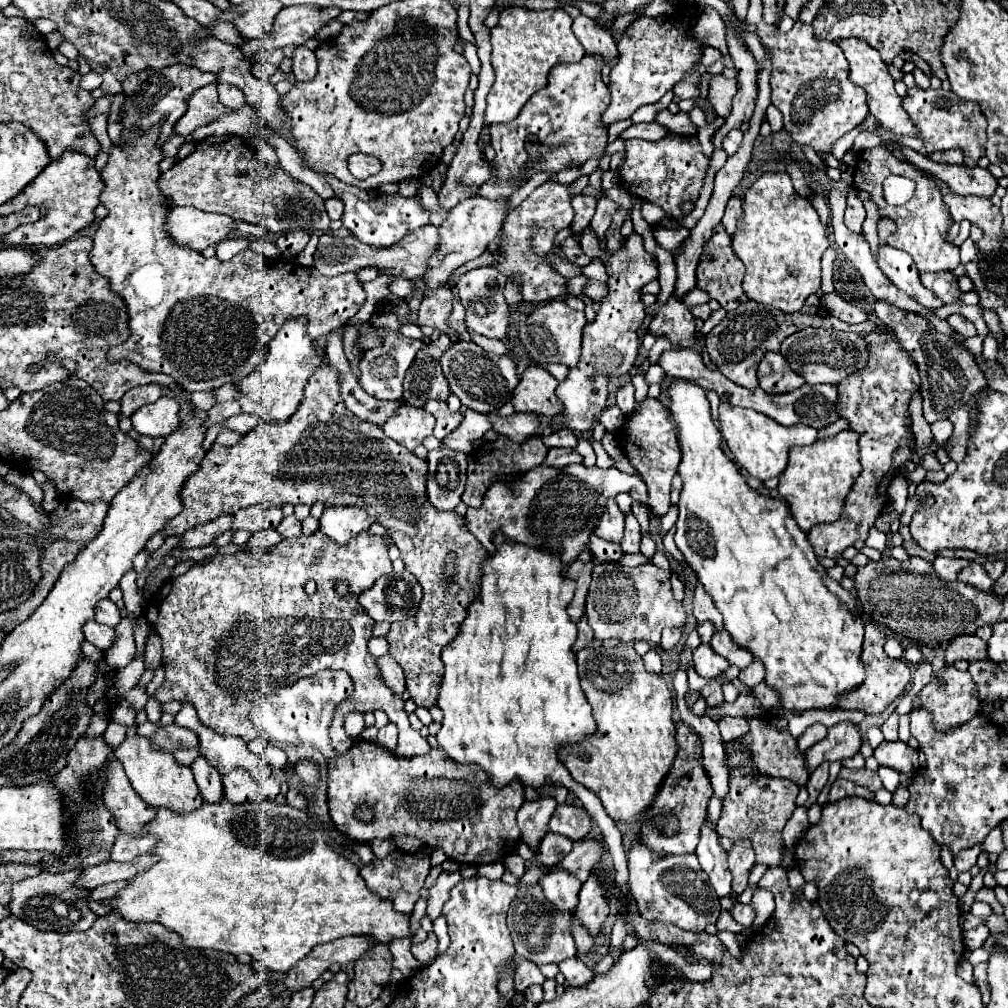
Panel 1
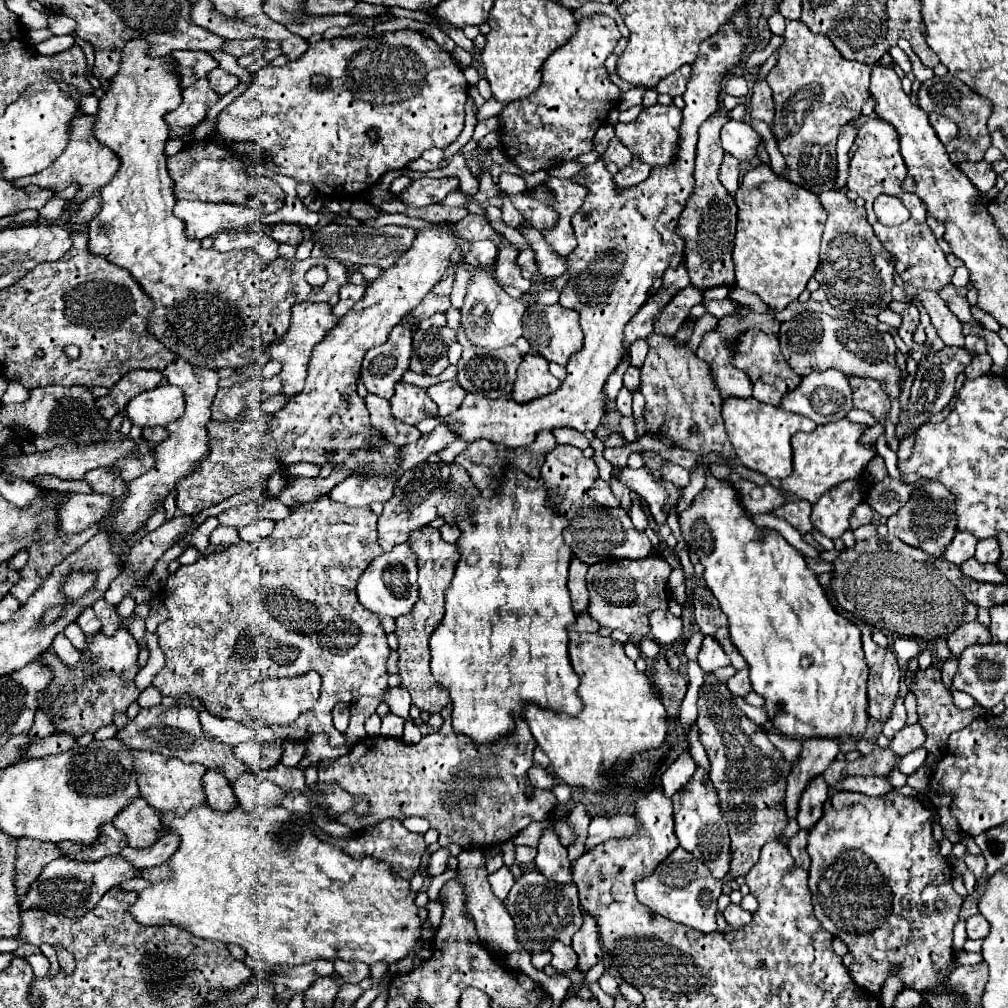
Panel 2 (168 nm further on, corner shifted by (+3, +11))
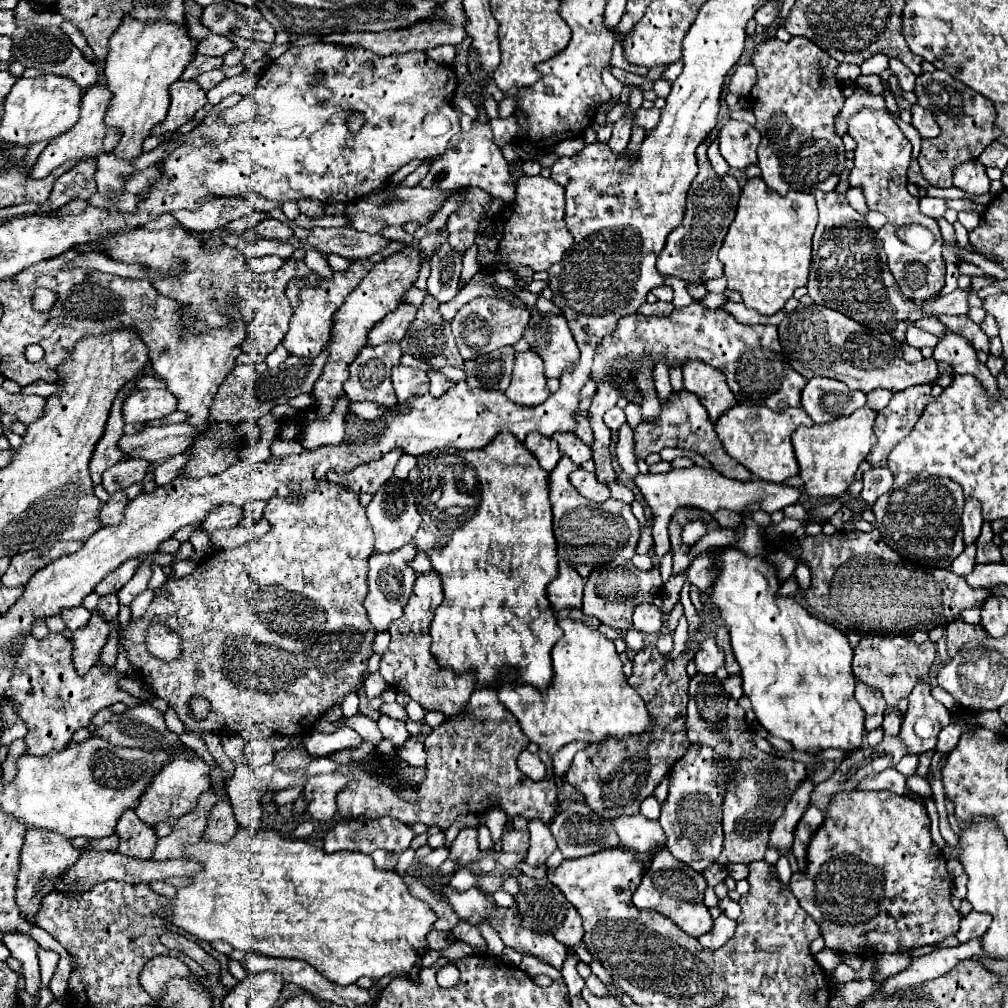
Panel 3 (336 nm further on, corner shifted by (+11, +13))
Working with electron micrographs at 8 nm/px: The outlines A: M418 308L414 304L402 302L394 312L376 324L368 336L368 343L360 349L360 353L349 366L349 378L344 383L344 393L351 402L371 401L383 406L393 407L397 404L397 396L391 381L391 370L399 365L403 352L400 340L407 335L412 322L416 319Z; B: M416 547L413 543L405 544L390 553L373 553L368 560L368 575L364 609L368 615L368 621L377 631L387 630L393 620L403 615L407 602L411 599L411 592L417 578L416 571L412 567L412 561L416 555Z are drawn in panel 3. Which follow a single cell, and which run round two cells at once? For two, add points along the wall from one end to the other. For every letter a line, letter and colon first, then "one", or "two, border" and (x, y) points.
A: two, border (398, 343), (396, 341), (383, 341), (376, 345), (366, 345)
B: one

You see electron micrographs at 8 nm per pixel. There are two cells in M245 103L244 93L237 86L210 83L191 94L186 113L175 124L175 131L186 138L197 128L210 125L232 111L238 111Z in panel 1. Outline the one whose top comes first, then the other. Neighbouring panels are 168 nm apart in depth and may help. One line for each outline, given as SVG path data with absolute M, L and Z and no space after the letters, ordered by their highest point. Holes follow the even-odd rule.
M210 83L191 94L191 98L187 101L186 113L175 124L175 131L178 135L186 138L197 128L210 125L232 113L231 109L219 102L216 90L217 83Z
M217 83L219 102L232 111L238 111L246 103L243 91L232 84Z

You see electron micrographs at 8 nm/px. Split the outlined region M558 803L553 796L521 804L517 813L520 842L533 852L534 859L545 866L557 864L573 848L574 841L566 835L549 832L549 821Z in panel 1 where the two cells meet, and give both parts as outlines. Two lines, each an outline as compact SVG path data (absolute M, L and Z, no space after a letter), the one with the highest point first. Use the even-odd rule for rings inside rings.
M543 796L538 800L523 802L517 813L520 842L531 849L535 860L540 855L541 840L549 832L549 821L557 807L553 796Z
M547 832L545 838L541 840L540 855L536 861L541 865L553 866L570 853L573 844L574 841L566 835Z

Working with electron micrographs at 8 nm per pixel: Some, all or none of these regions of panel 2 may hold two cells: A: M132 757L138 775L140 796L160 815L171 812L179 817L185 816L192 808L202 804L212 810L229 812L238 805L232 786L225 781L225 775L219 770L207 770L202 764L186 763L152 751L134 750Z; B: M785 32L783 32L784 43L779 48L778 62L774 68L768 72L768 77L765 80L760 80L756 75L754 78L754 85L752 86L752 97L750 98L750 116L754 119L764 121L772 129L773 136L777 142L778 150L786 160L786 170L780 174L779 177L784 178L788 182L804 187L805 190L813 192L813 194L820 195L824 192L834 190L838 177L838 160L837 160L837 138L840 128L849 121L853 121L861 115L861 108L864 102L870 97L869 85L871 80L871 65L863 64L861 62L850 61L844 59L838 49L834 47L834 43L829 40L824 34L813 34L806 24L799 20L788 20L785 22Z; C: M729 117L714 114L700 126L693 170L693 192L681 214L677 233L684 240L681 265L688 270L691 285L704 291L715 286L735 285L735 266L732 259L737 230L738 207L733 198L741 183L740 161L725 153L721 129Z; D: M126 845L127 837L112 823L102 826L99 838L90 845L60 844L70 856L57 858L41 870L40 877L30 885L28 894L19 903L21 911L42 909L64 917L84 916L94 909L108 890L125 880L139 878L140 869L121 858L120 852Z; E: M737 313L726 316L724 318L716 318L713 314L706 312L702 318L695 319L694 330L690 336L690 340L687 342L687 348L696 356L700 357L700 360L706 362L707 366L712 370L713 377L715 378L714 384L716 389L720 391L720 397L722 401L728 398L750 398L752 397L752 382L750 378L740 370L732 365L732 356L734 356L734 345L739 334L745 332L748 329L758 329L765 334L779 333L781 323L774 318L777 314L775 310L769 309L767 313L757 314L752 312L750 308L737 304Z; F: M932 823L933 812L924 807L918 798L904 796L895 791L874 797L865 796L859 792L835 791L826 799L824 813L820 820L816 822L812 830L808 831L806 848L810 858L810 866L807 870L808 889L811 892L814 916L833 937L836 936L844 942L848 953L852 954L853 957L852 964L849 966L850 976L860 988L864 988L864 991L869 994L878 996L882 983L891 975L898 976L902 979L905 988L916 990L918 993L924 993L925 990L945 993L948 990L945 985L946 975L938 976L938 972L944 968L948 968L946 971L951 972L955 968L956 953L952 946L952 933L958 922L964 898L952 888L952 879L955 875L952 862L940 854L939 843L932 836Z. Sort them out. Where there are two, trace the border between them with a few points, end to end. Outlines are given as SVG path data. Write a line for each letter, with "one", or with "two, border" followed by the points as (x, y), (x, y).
A: two, border (207, 770), (202, 779), (205, 803)
B: two, border (766, 79), (772, 93), (773, 116), (771, 127)
C: two, border (725, 153), (718, 163), (717, 178), (732, 195)
D: two, border (119, 854), (104, 855), (92, 860), (76, 859), (69, 856)
E: two, border (719, 318), (717, 324), (702, 337), (695, 352)
F: one

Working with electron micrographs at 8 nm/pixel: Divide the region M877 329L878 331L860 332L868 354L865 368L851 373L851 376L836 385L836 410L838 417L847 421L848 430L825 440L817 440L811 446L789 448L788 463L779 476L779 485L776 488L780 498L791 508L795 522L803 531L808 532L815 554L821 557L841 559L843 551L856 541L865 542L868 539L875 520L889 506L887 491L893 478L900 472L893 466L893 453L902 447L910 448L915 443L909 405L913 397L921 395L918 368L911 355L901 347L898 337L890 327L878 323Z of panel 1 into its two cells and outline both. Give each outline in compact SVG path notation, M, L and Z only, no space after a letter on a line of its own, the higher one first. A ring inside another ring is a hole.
M878 323L878 331L860 332L866 344L867 362L864 369L851 373L836 385L838 417L848 423L848 430L859 435L859 456L862 467L859 478L845 499L843 513L832 523L815 525L808 532L815 554L831 559L841 559L843 551L856 541L868 539L877 517L889 506L891 481L900 472L893 466L893 453L902 447L910 448L915 443L909 405L915 396L920 396L920 376L915 361L899 344L899 339L890 327Z
M844 430L811 446L789 448L788 463L776 489L803 531L809 532L821 523L832 523L843 513L845 499L862 472L858 440L855 431Z

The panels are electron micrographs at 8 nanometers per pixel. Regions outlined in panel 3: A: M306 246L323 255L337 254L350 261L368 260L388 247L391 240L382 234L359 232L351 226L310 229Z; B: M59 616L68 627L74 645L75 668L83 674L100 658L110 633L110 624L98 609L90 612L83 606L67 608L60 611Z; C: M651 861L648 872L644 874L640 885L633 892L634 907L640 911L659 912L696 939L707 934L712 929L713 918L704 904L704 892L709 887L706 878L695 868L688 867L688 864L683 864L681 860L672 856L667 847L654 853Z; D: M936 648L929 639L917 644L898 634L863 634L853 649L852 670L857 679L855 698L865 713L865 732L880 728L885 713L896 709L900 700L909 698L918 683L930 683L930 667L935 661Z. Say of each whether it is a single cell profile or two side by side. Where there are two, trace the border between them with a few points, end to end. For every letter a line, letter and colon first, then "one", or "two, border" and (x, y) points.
A: one
B: two, border (91, 612), (87, 622), (70, 634)
C: one
D: two, border (857, 680), (861, 679), (877, 689), (882, 694), (889, 708)

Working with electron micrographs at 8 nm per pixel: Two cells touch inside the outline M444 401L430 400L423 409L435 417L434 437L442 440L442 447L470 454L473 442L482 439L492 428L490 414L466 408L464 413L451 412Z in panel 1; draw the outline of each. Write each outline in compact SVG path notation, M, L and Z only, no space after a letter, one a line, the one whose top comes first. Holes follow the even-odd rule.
M430 400L423 409L435 417L434 437L438 440L444 439L447 434L452 433L463 421L464 414L461 412L451 412L448 404L444 401Z
M466 408L463 414L461 424L442 439L441 445L456 452L470 454L473 442L482 439L484 433L492 428L492 424L490 414L480 413L469 408Z

